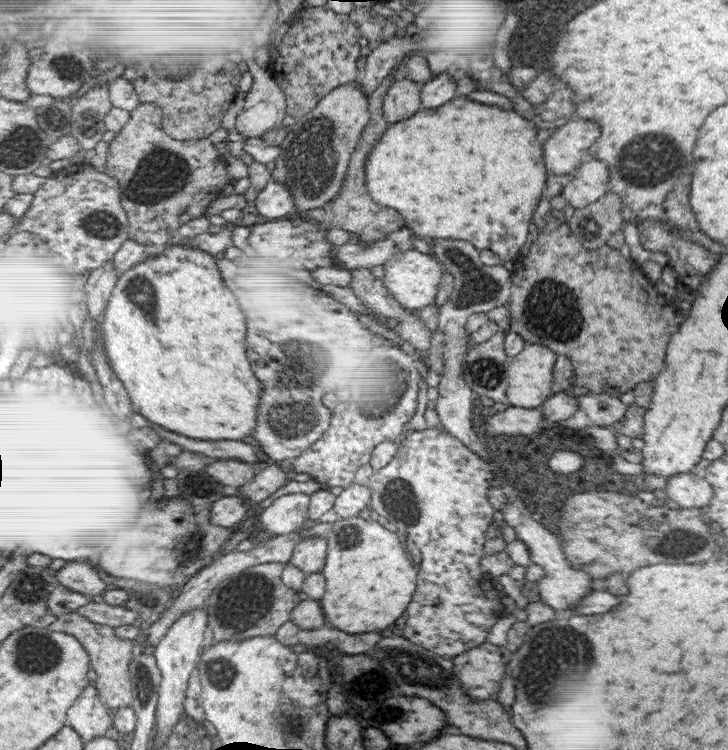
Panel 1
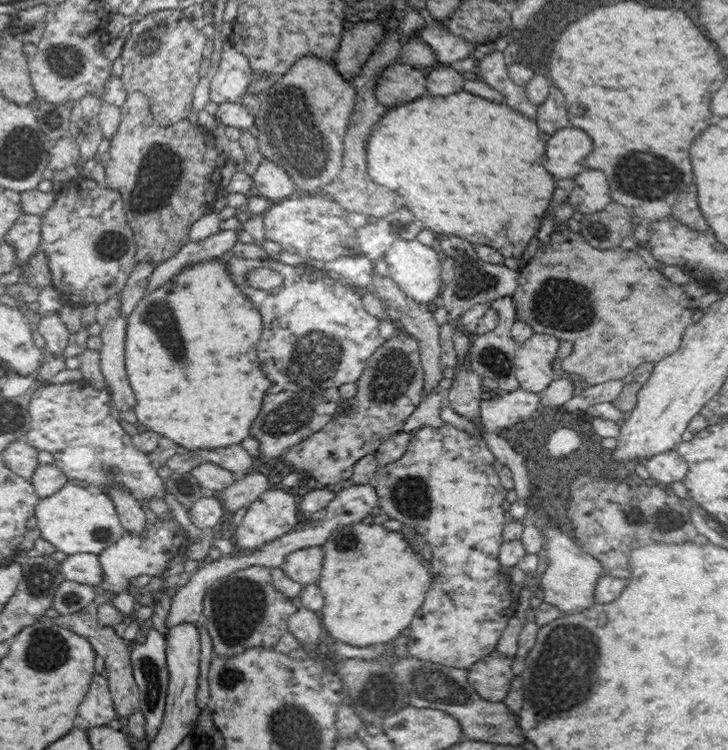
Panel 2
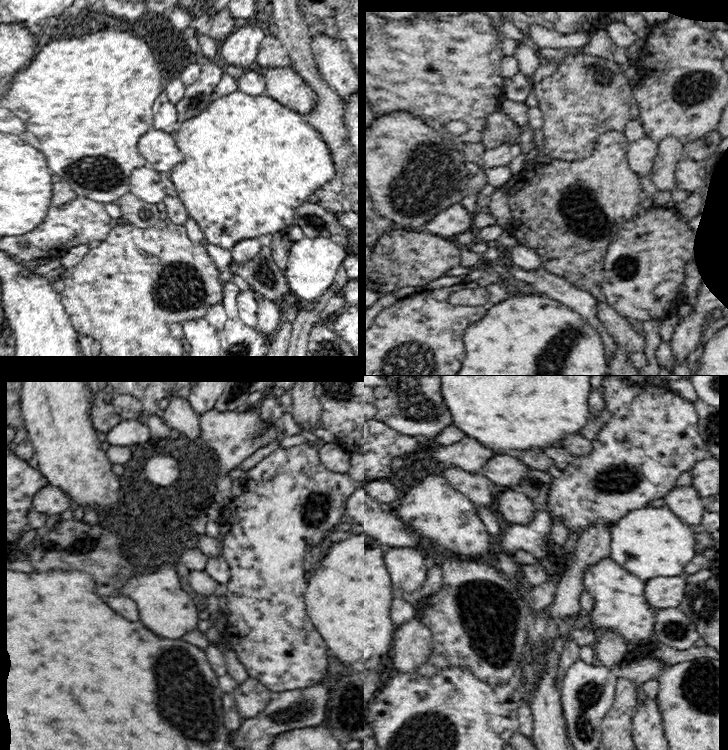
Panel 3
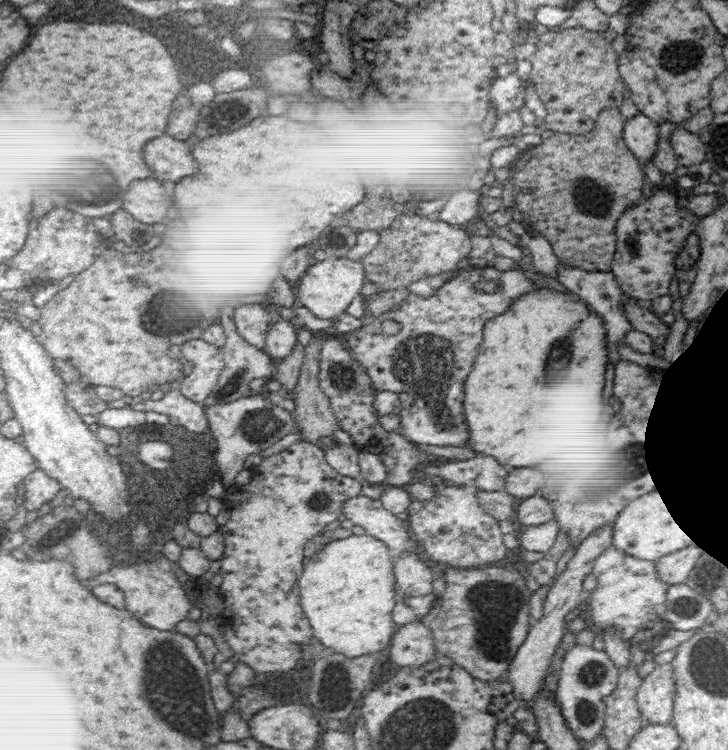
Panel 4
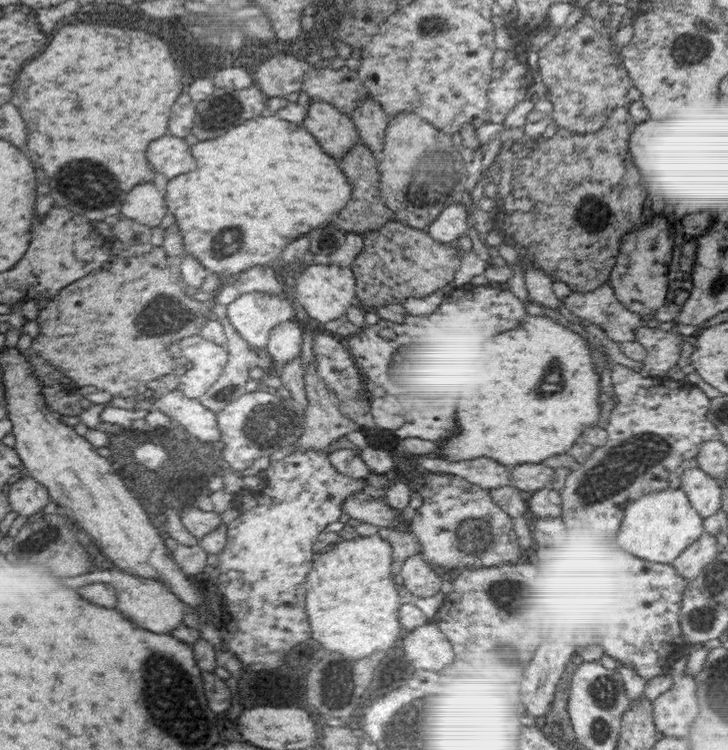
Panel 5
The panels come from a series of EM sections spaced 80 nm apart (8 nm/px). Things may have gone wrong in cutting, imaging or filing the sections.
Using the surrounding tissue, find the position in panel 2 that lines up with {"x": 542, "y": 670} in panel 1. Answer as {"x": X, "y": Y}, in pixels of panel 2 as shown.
{"x": 553, "y": 669}

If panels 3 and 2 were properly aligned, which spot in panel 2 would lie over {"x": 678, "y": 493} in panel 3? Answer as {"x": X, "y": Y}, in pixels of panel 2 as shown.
{"x": 56, "y": 477}

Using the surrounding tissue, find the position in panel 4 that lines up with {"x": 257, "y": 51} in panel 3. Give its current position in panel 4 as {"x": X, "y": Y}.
{"x": 307, "y": 75}

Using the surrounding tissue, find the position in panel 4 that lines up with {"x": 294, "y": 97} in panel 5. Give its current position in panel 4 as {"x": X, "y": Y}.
{"x": 306, "y": 101}

